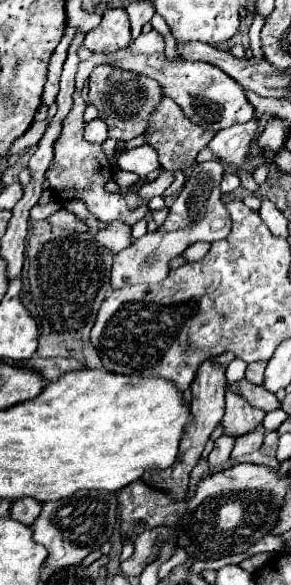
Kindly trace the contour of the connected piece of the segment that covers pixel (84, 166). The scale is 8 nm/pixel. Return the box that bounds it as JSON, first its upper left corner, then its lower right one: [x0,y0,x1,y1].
[45,95,167,225]

